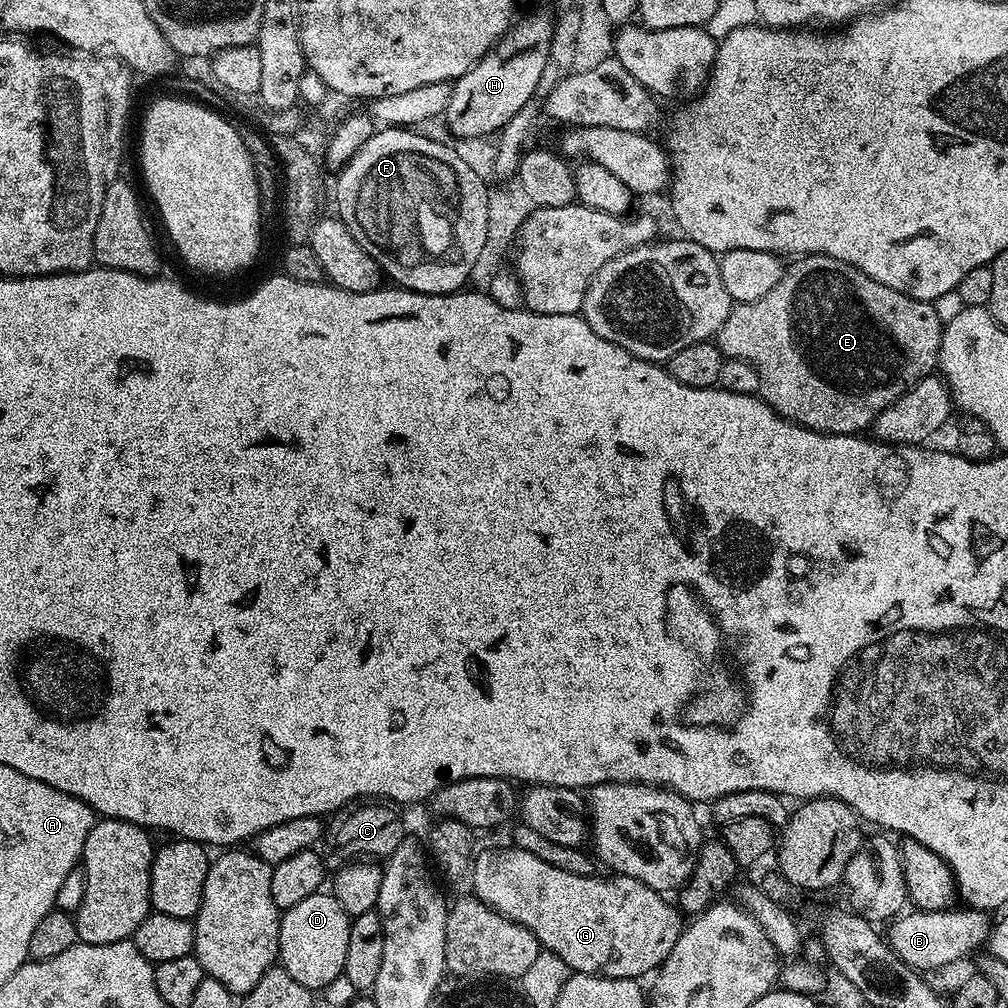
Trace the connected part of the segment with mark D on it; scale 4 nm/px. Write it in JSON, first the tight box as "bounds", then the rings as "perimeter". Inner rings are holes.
{"bounds":[279,890,352,990],"perimeter":[[[321,890],[310,894],[298,906],[283,909],[280,918],[280,955],[279,963],[288,971],[290,978],[302,982],[302,986],[313,990],[323,990],[328,983],[342,975],[346,962],[346,945],[350,942],[350,926],[352,921],[346,910],[336,900],[335,896]]]}

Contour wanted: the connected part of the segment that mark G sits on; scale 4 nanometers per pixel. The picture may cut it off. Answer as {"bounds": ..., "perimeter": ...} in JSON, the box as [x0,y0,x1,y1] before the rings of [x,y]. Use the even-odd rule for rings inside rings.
{"bounds":[470,846,686,978],"perimeter":[[[515,846],[508,848],[488,848],[477,855],[470,865],[472,888],[477,900],[488,904],[495,912],[501,912],[507,920],[526,926],[540,940],[541,949],[558,954],[562,962],[573,973],[585,972],[591,976],[613,976],[614,978],[644,978],[644,975],[655,973],[664,960],[674,950],[680,933],[686,924],[682,913],[667,895],[655,892],[650,886],[638,882],[629,876],[619,874],[597,874],[579,876],[566,874],[534,854]]]}

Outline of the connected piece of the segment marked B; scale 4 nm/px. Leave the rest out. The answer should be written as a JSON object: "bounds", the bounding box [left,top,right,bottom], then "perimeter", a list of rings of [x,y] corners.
{"bounds":[886,908,994,971],"perimeter":[[[951,908],[946,911],[922,911],[912,910],[898,916],[890,925],[886,940],[897,957],[902,959],[906,965],[919,971],[938,970],[944,968],[974,951],[978,946],[983,947],[987,941],[994,923],[991,913],[978,911],[976,909]]]}

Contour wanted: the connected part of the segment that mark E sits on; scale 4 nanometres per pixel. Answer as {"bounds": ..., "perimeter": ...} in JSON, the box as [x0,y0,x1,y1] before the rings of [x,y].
{"bounds":[714,254,944,436],"perimeter":[[[808,254],[787,265],[784,276],[778,282],[778,286],[774,286],[774,290],[770,290],[770,294],[762,294],[762,298],[758,298],[758,302],[736,304],[730,310],[726,322],[722,322],[719,332],[714,337],[714,343],[727,359],[745,360],[758,370],[758,382],[760,383],[758,395],[783,420],[788,420],[792,424],[800,424],[815,432],[828,432],[831,436],[850,436],[863,433],[865,431],[863,428],[871,429],[875,425],[878,414],[882,414],[882,410],[886,410],[886,406],[890,406],[895,400],[902,398],[902,394],[909,392],[918,381],[933,375],[940,359],[940,343],[944,333],[942,316],[940,320],[936,308],[935,303],[915,300],[890,286],[882,286],[882,282],[874,282],[874,278],[870,278],[870,274],[862,274],[862,270],[858,270],[846,262],[823,254]]]}

